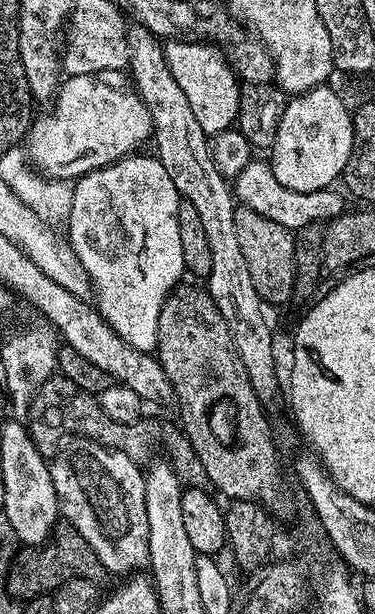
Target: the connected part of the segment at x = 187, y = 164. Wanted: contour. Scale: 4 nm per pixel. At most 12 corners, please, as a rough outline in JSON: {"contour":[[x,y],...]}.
{"contour":[[129,27],[127,71],[155,158],[211,244],[209,296],[255,393],[277,395],[266,308],[251,285],[234,192],[162,40]]}

